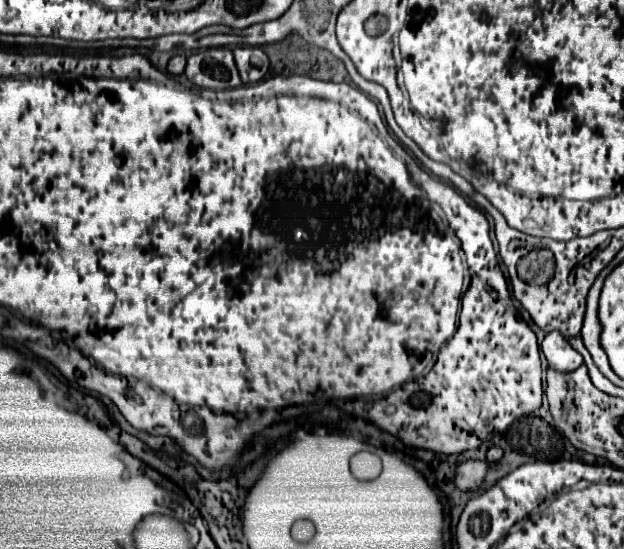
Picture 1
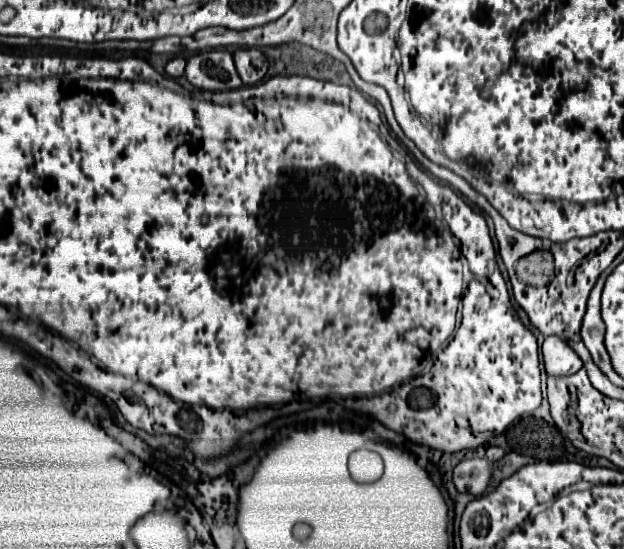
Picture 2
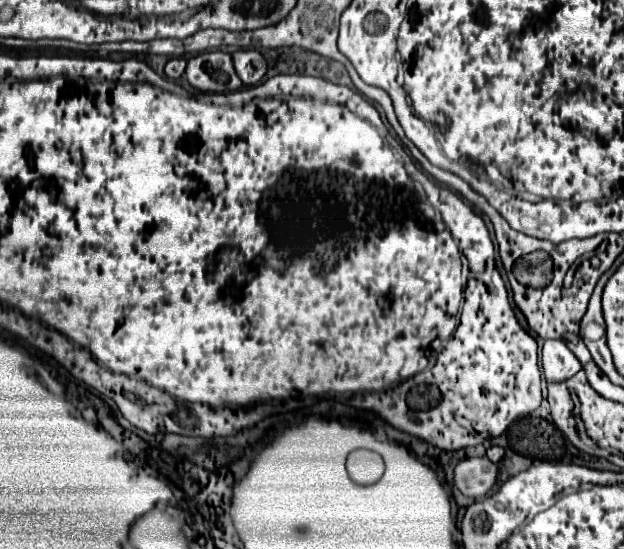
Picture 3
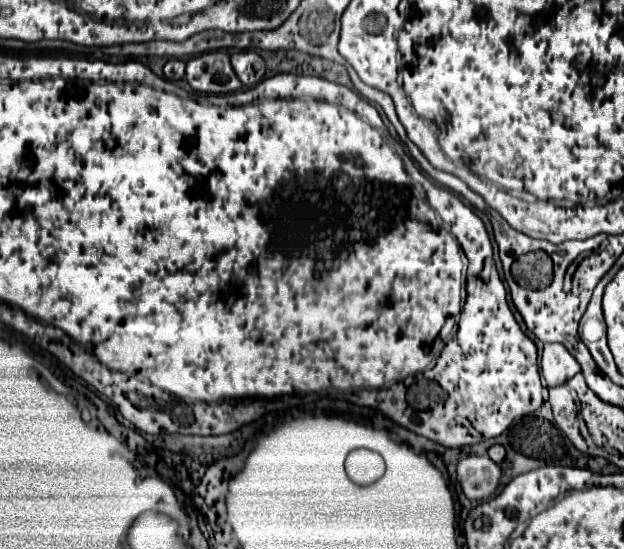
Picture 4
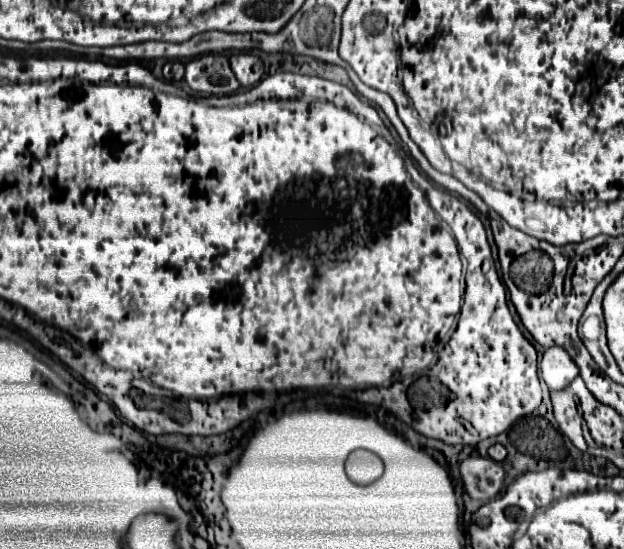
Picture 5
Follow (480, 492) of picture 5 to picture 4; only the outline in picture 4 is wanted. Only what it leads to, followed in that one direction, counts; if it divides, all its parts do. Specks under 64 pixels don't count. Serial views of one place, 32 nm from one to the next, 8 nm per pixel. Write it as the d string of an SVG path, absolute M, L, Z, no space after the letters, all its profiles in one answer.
M468 456L456 468L456 480L470 500L490 498L500 484L500 466L488 456Z

